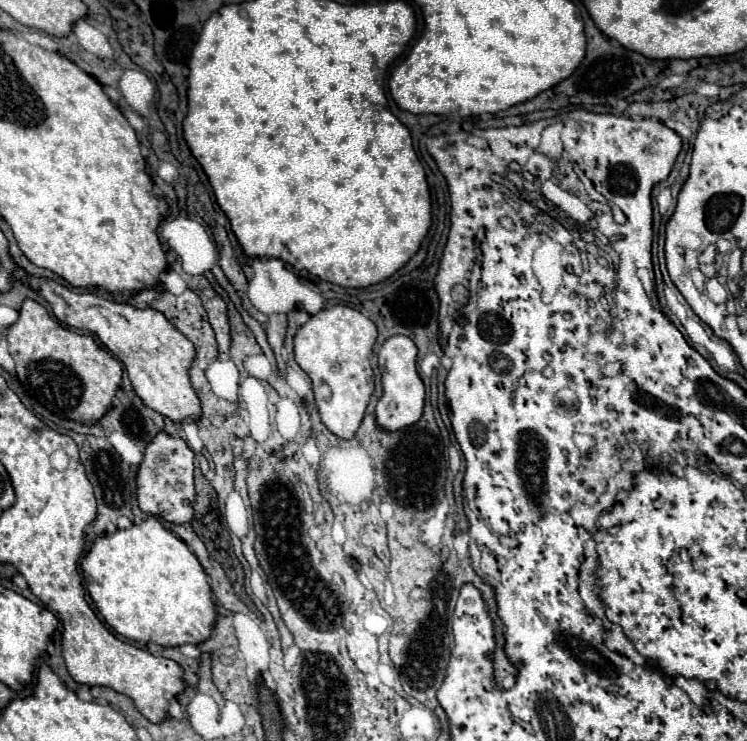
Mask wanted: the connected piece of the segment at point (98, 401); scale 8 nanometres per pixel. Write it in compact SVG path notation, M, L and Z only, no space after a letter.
M25 299L19 309L19 321L7 329L5 339L15 359L19 381L47 411L81 423L99 421L109 411L121 387L123 367L113 355L101 349L91 335L63 327L43 305Z

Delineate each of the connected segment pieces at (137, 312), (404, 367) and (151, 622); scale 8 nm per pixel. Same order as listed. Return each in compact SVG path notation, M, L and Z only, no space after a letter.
M29 277L27 283L49 301L55 317L75 329L85 329L99 337L99 341L125 365L135 393L141 401L169 417L173 423L201 419L201 401L191 385L189 367L195 359L193 343L179 333L163 313L155 309L135 309L127 303L113 303L93 293L75 293L57 281Z
M405 335L389 337L379 349L379 367L383 373L383 397L377 403L377 423L387 431L397 431L413 425L423 415L425 385L417 373L417 345Z
M149 517L141 525L133 525L131 529L99 537L93 543L91 551L83 557L81 569L93 603L97 605L103 619L121 637L141 643L151 641L163 647L179 647L183 643L201 645L209 639L217 617L217 607L211 599L209 577L195 553L191 553L179 537L167 531L157 517Z

